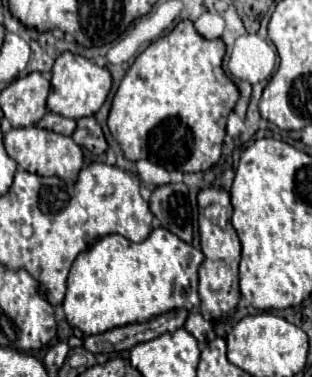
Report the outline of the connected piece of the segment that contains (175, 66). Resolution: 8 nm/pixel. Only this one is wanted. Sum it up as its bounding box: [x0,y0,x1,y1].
[108,19,240,173]

